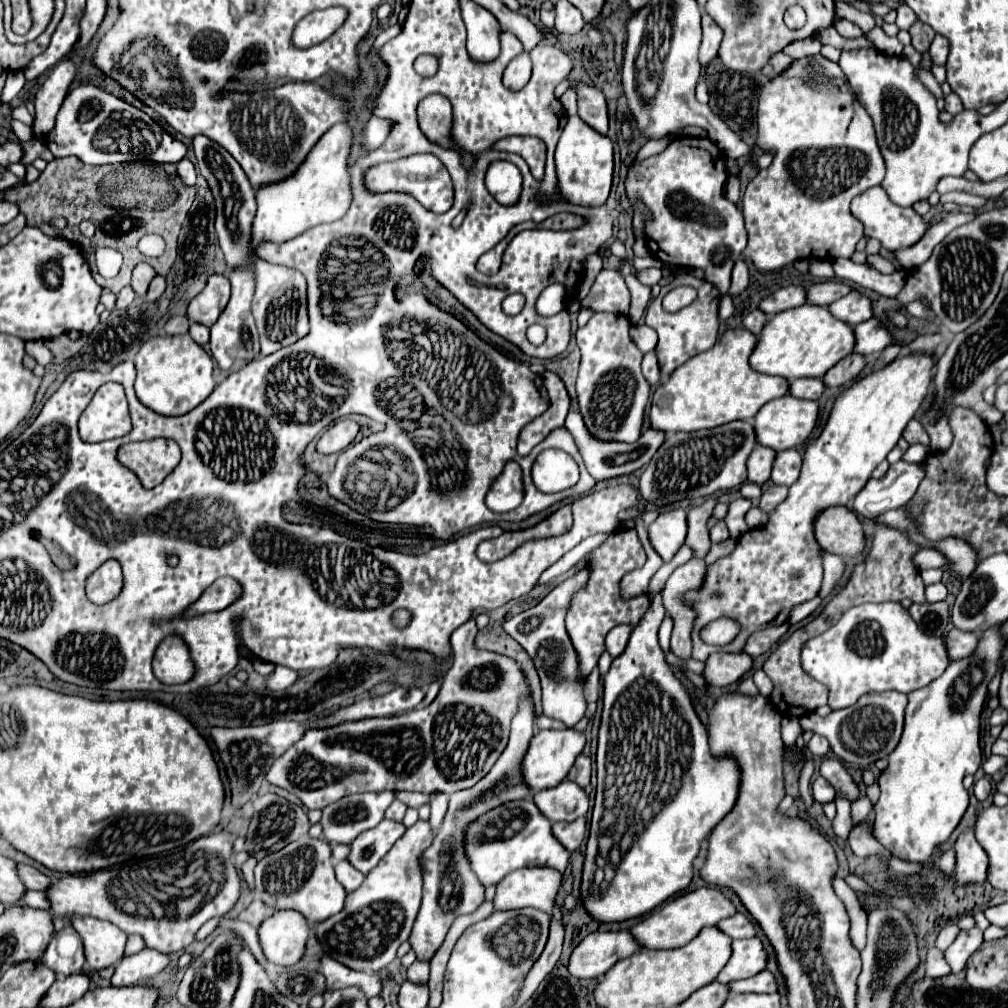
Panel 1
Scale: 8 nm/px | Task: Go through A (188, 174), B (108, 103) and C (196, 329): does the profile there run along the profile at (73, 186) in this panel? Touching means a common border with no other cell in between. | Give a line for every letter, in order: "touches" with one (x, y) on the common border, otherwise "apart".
A: touches (180, 178)
B: touches (113, 163)
C: apart

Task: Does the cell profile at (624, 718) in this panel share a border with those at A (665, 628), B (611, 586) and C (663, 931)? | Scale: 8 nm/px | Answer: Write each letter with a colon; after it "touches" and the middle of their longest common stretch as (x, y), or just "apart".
A: touches (657, 636)
B: touches (638, 620)
C: touches (660, 904)

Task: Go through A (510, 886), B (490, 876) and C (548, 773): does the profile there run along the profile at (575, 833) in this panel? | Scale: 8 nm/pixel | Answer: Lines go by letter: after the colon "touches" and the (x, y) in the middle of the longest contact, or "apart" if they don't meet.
A: apart
B: touches (559, 840)
C: apart

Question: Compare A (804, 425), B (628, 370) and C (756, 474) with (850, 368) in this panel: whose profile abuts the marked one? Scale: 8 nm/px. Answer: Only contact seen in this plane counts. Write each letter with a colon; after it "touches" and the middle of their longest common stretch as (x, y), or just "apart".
A: apart
B: apart
C: apart

